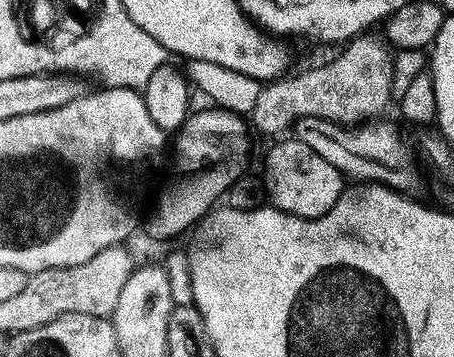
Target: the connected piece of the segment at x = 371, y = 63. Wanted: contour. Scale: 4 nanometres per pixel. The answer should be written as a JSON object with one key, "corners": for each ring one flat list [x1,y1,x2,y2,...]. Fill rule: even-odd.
{"corners":[[363,33,349,40,331,63,267,82,248,114,253,130,255,127,262,135,274,135,285,127,287,130,300,117,324,117,333,123,362,125,385,116,382,114,394,90,395,56,391,44,383,39,373,39,370,33]]}

